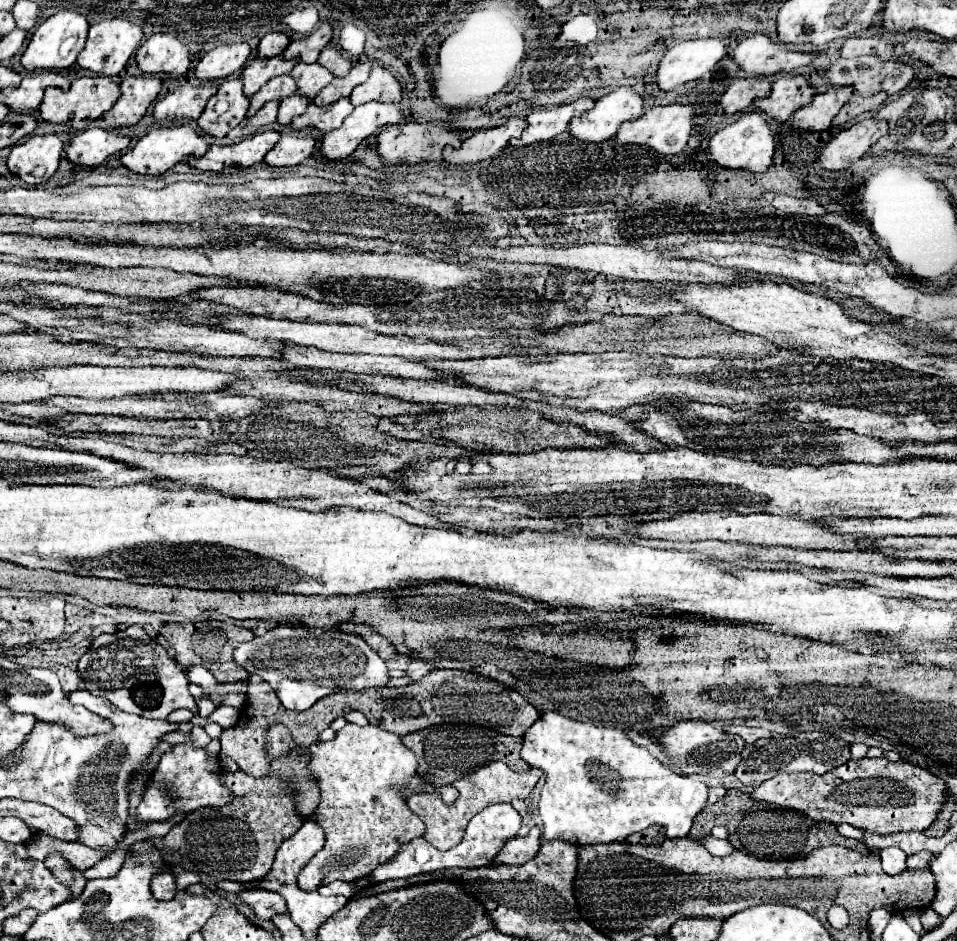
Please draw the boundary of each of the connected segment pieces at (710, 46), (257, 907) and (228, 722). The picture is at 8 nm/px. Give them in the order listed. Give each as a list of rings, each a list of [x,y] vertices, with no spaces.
[[[696,39],[680,41],[662,57],[656,77],[662,91],[672,91],[682,83],[696,81],[726,55],[724,39]]]
[[[250,889],[250,891],[244,891],[244,893],[238,893],[238,897],[242,901],[246,901],[254,909],[254,913],[262,919],[272,919],[274,915],[288,913],[284,897],[278,895],[278,893],[272,893],[272,891]]]
[[[220,705],[220,707],[216,707],[210,717],[204,719],[204,723],[218,723],[220,727],[232,727],[234,723],[238,722],[238,717],[240,717],[240,711],[236,707]]]

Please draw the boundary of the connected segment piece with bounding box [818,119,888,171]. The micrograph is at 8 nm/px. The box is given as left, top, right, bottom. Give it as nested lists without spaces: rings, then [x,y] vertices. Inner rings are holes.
[[[864,119],[854,123],[852,127],[840,131],[832,137],[824,149],[820,151],[820,165],[826,171],[842,171],[848,169],[854,161],[858,161],[882,135],[888,133],[888,123]]]

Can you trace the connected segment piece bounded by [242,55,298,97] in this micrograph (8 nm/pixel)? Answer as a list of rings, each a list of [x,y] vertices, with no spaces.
[[[282,55],[272,57],[272,59],[254,59],[244,71],[242,71],[242,83],[244,83],[244,95],[252,97],[266,81],[270,81],[272,77],[278,75],[288,75],[294,65],[298,63],[298,59],[286,61],[282,59]]]

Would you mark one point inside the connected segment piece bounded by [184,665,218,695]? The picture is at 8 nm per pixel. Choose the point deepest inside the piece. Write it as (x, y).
(196, 674)

